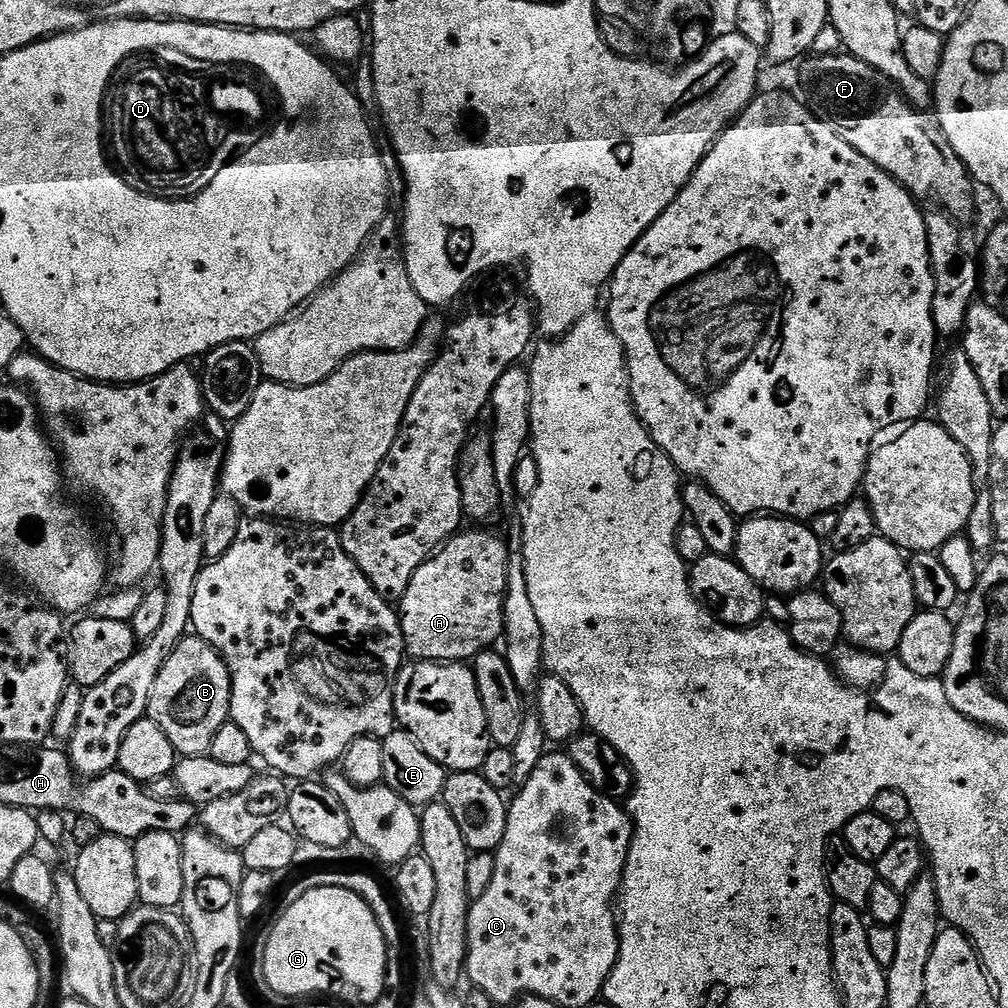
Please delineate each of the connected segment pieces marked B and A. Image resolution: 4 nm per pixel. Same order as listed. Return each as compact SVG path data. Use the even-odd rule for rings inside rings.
M189 634L180 641L180 645L166 658L166 666L158 670L158 678L154 678L154 690L150 690L147 719L162 726L162 734L170 738L174 750L181 756L203 756L210 750L210 742L214 742L214 734L224 724L229 723L232 711L232 675L224 660L210 647L205 640L195 634Z
M488 530L457 531L451 540L433 552L410 578L406 594L398 601L404 651L413 661L472 662L479 652L491 649L504 635L504 599L508 581L508 546Z

